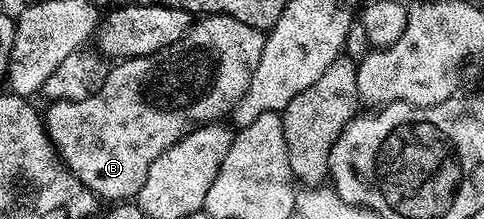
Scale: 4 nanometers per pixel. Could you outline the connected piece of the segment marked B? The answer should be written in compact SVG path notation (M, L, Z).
M203 16L191 24L189 33L180 42L180 47L162 49L158 53L153 53L147 57L131 57L115 64L110 70L108 79L100 87L100 91L96 91L88 99L83 101L50 101L46 105L48 106L47 109L44 109L46 132L49 133L50 141L53 143L54 148L57 149L58 156L61 157L63 165L77 177L81 185L87 185L94 192L95 197L99 199L107 197L110 203L122 203L127 199L137 198L140 187L144 187L144 179L148 175L148 167L152 167L152 163L156 163L156 159L160 159L160 155L164 155L164 151L168 151L168 147L180 143L180 139L184 139L202 125L221 122L225 118L222 116L225 113L227 116L233 110L234 104L244 95L244 91L260 63L260 55L264 51L265 46L266 33L263 30L248 27L248 23L240 23L231 17Z

